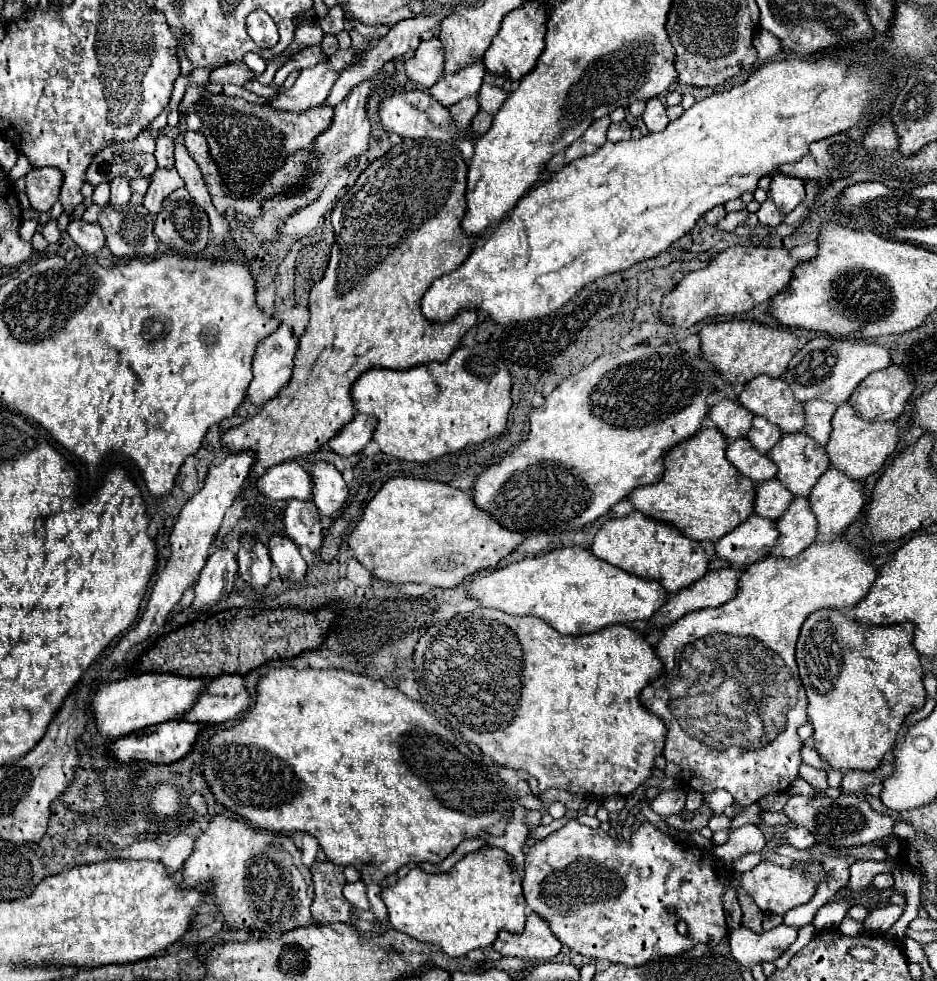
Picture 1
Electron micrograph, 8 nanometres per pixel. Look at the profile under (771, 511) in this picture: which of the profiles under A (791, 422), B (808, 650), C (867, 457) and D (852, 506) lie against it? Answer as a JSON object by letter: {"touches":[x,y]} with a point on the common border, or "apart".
{"A":"apart","B":"apart","C":"apart","D":"apart"}

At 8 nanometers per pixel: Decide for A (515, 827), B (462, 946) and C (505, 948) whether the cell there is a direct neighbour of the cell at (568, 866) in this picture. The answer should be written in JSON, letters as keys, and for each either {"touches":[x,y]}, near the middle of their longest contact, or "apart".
{"A":{"touches":[524,862]},"B":{"touches":[523,892]},"C":{"touches":[549,925]}}

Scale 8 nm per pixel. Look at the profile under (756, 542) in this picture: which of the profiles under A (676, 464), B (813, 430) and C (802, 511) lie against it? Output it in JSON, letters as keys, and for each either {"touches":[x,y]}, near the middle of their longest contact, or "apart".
{"A":{"touches":[734,528]},"B":"apart","C":{"touches":[777,539]}}

